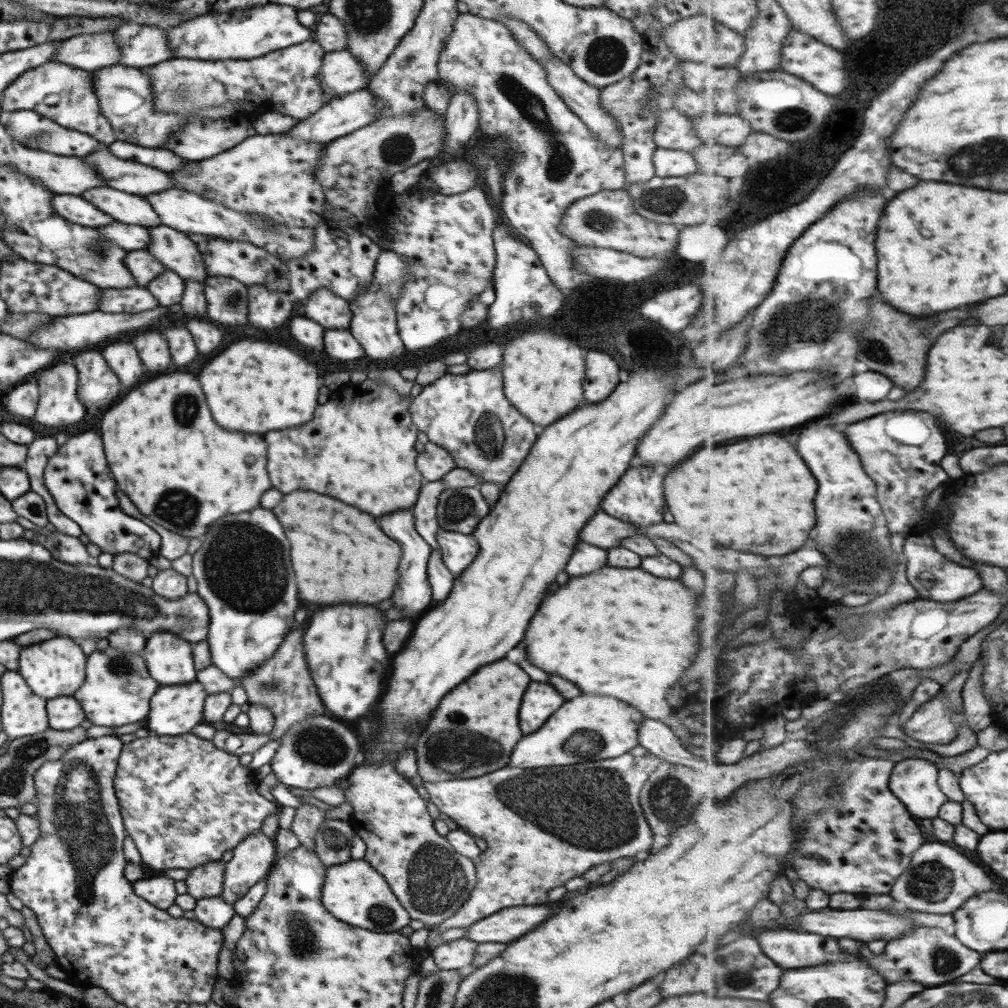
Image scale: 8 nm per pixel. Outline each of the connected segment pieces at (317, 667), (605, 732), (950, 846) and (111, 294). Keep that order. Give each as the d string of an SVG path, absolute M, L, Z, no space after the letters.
M337 604L313 612L301 638L303 658L328 715L347 723L367 714L379 702L385 678L381 674L389 666L389 656L381 644L383 628L385 618L367 604Z
M577 696L563 702L561 708L557 708L541 728L537 728L537 732L519 738L513 746L509 766L547 768L621 756L638 745L637 729L644 718L633 706L609 696Z
M925 842L914 852L909 866L893 885L890 896L903 906L926 913L953 914L975 894L993 888L987 872L963 855L953 843Z
M125 288L125 290L101 290L99 294L99 310L101 312L125 312L137 314L157 306L157 300L143 288Z

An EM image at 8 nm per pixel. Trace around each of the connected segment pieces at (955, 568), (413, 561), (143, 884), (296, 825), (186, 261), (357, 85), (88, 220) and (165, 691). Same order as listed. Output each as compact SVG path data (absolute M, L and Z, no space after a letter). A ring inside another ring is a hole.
M925 534L906 536L903 545L903 553L908 562L909 580L923 598L955 602L955 600L961 600L961 598L975 594L983 588L983 580L977 570L967 568L967 566L959 566L959 564L947 560L943 554L939 554L935 550L933 542L929 544L929 540L925 540L925 538L927 538Z
M413 509L401 510L401 512L391 512L387 516L379 518L379 528L399 544L403 556L399 560L399 580L397 588L393 594L395 608L407 612L407 614L417 614L432 605L430 586L426 577L426 564L430 555L430 546L417 534L413 522Z
M157 875L133 881L132 889L139 898L146 900L155 908L165 911L174 903L175 897L178 895L173 888L173 882L174 880L165 875Z
M301 804L294 810L294 817L290 824L293 834L301 845L313 850L314 834L325 818L325 811L314 805Z
M165 226L149 228L147 252L183 280L191 278L201 283L208 276L203 272L204 264L195 244L185 234L175 232L173 228Z
M349 51L324 52L320 66L320 88L324 94L337 98L363 89L369 78L361 64Z
M53 196L51 206L55 212L65 221L81 226L105 226L111 224L111 216L105 216L97 208L93 208L89 202L81 200L79 196Z
M193 681L179 686L161 686L149 700L149 714L147 714L147 724L145 728L153 734L159 736L177 736L189 732L193 726L203 720L202 712L203 701L205 701L205 689L202 684Z

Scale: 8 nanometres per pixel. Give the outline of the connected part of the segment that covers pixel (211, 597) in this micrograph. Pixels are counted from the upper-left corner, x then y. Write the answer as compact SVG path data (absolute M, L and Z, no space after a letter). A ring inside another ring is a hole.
M263 508L221 516L209 526L200 541L200 547L192 554L191 575L196 580L196 593L208 608L206 641L211 654L211 666L221 670L221 674L239 686L238 682L243 676L273 656L285 633L292 627L293 612L299 602L289 562L289 542L273 512Z

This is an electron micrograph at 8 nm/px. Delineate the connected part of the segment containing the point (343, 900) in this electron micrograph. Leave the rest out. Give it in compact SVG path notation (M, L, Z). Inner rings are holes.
M349 859L343 864L326 867L324 883L321 887L321 904L333 918L369 929L371 932L399 931L409 924L409 916L391 894L385 879L363 859Z

